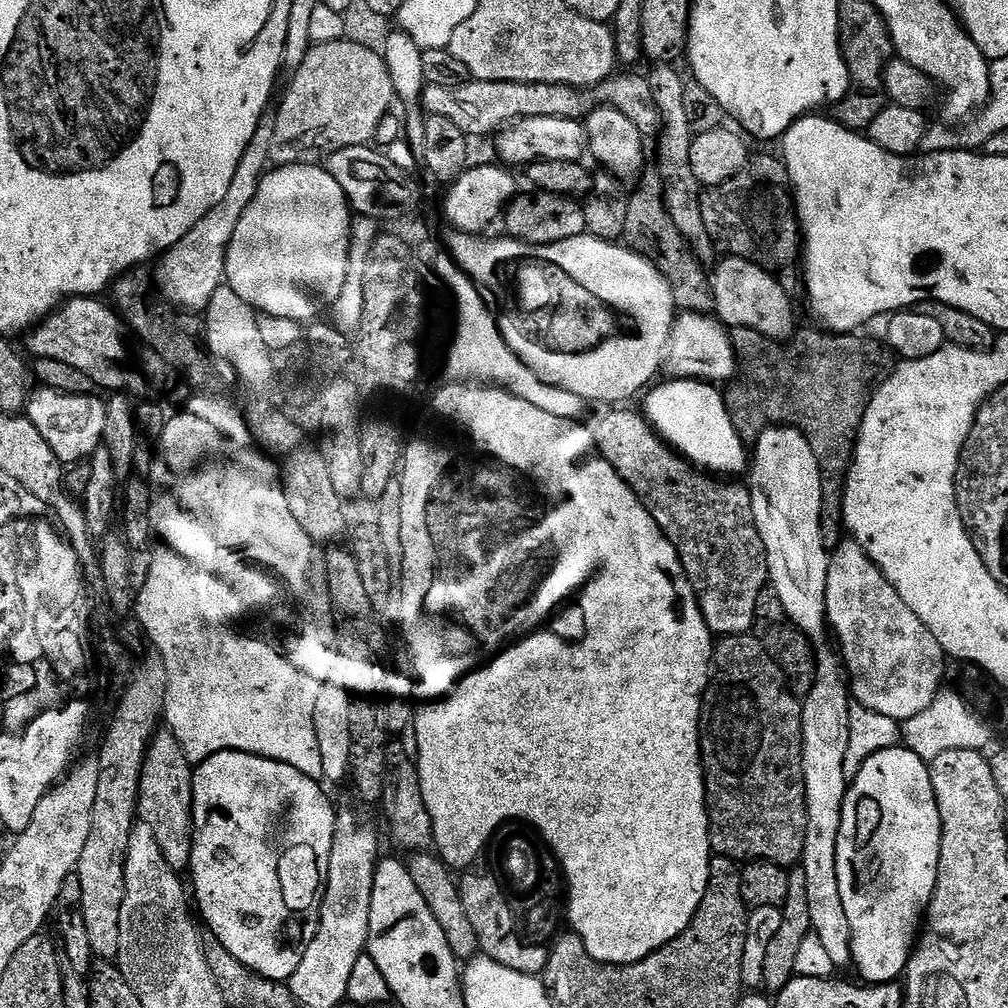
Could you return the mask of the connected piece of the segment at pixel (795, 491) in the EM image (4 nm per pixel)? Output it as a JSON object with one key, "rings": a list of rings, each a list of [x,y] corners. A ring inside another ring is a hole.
{"rings":[[[773,426],[765,430],[754,441],[754,451],[750,456],[750,491],[754,506],[754,522],[758,526],[758,534],[762,534],[768,559],[768,579],[770,586],[778,594],[786,614],[798,626],[798,630],[820,646],[830,640],[830,625],[826,610],[826,578],[828,577],[829,549],[824,547],[822,534],[822,506],[824,505],[825,473],[814,454],[810,442],[804,433],[797,428]]]}

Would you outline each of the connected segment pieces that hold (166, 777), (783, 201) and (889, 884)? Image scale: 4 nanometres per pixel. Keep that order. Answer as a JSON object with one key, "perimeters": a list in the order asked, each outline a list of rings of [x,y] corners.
{"perimeters":[[[[160,730],[148,741],[146,758],[140,774],[140,796],[136,799],[138,820],[150,830],[162,858],[178,874],[192,863],[192,773],[193,765],[186,758],[174,734]]],[[[753,155],[747,168],[720,188],[710,188],[702,196],[702,218],[713,245],[724,251],[723,255],[738,260],[749,260],[767,272],[781,274],[799,265],[802,260],[802,229],[796,210],[796,198],[788,166],[783,159]]],[[[903,746],[887,748],[870,758],[851,777],[848,793],[842,806],[842,826],[838,830],[838,890],[842,898],[842,906],[846,910],[846,919],[850,922],[850,938],[852,939],[852,964],[860,971],[865,985],[890,984],[899,981],[905,975],[908,957],[914,951],[918,940],[918,933],[925,919],[928,903],[936,889],[938,878],[938,858],[940,857],[940,843],[942,842],[942,818],[938,814],[938,802],[934,794],[934,786],[930,782],[929,765],[918,754]]]]}

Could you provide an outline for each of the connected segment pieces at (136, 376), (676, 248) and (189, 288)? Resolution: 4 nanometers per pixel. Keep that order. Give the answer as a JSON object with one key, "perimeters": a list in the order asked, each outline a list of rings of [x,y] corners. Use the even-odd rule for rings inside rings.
{"perimeters":[[[[74,296],[64,301],[55,312],[45,316],[27,333],[27,355],[32,355],[36,360],[54,358],[54,362],[66,362],[66,366],[74,366],[74,370],[86,374],[86,378],[95,387],[97,384],[100,388],[112,388],[108,390],[116,394],[137,394],[143,390],[144,380],[136,365],[136,352],[128,341],[126,325],[102,301],[90,296]]],[[[645,171],[631,189],[622,240],[633,252],[645,256],[668,280],[677,309],[703,314],[715,313],[716,299],[712,293],[709,273],[704,273],[705,265],[697,258],[678,226],[674,226],[674,218],[670,218],[664,197],[664,178],[659,171]]],[[[265,114],[260,119],[258,130],[254,138],[250,138],[250,146],[246,146],[242,154],[242,162],[238,162],[238,170],[234,170],[230,190],[226,190],[222,202],[218,202],[218,206],[214,206],[214,210],[210,210],[210,214],[206,214],[202,222],[198,222],[198,226],[194,226],[194,230],[186,234],[186,238],[182,238],[163,253],[159,261],[161,264],[158,288],[159,291],[160,288],[164,291],[163,299],[177,309],[187,310],[192,314],[199,313],[199,308],[200,311],[207,309],[210,298],[214,298],[216,291],[225,283],[226,258],[228,247],[234,238],[234,230],[238,230],[238,222],[242,214],[246,214],[250,202],[254,202],[254,194],[258,190],[260,181],[270,168],[268,155],[270,138],[274,138],[275,125],[275,115]]]]}

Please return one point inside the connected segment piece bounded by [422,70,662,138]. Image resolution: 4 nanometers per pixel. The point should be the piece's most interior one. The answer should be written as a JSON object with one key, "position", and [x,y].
{"position":[480,107]}

